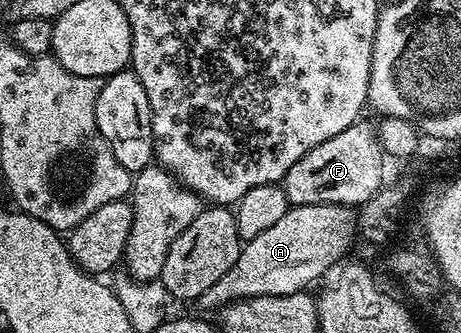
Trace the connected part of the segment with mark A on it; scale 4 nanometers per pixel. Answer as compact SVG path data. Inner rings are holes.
M292 205L287 208L285 215L273 223L273 227L261 231L253 239L249 239L240 248L237 263L209 287L197 299L197 305L203 309L215 309L230 304L231 301L241 301L246 297L260 297L261 295L289 295L302 293L326 269L334 270L344 260L343 256L351 249L351 244L357 241L356 210L349 205Z

